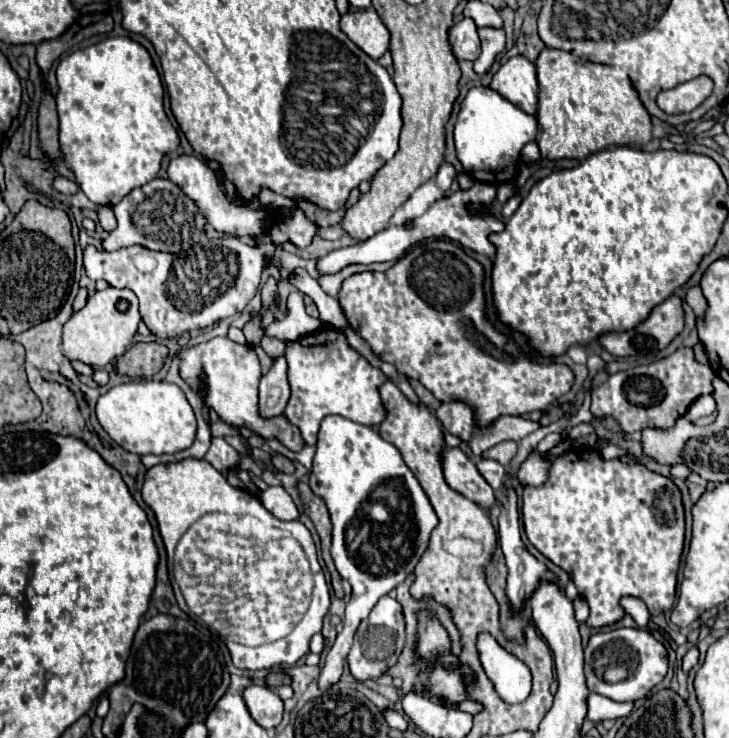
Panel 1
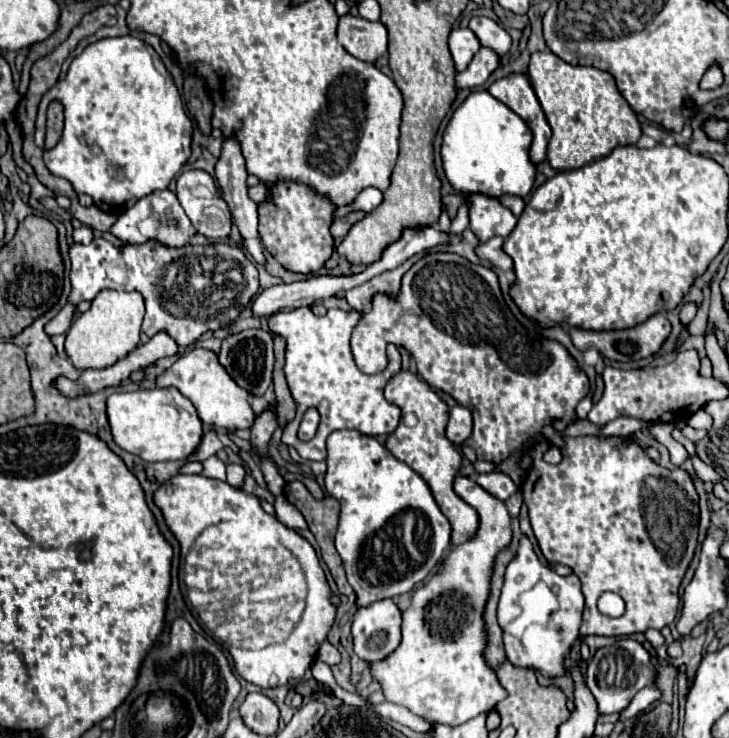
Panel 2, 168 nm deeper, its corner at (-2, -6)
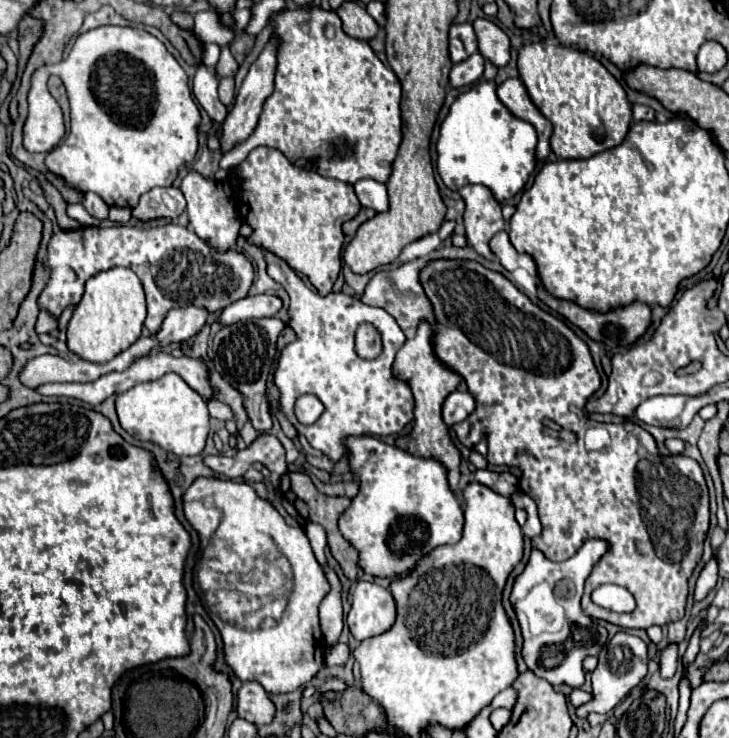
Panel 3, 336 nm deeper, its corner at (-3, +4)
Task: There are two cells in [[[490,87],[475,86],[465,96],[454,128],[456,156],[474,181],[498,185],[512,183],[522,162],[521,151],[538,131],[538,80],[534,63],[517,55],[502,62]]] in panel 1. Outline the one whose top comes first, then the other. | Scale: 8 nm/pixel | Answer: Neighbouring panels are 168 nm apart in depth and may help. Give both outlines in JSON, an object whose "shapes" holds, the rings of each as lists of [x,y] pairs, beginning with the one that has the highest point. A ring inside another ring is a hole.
{"shapes":[[[[513,56],[502,62],[490,84],[493,90],[521,108],[523,112],[536,115],[538,108],[536,67],[525,56]]],[[[475,86],[470,88],[469,92],[462,101],[457,123],[454,128],[454,143],[456,156],[463,165],[463,170],[469,174],[474,181],[498,185],[512,183],[519,171],[520,163],[522,162],[521,151],[529,142],[534,141],[538,131],[538,120],[536,115],[527,114],[515,104],[509,102],[493,88],[487,86]]]]}

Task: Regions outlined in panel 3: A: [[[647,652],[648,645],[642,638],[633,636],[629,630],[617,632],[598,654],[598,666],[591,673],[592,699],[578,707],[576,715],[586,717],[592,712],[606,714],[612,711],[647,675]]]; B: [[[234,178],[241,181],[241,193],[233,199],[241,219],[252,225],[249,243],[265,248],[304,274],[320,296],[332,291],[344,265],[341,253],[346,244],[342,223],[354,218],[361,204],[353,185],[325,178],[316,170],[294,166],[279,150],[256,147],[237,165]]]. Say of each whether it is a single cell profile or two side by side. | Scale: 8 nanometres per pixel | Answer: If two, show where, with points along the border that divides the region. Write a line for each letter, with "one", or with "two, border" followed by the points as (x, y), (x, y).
A: one
B: one

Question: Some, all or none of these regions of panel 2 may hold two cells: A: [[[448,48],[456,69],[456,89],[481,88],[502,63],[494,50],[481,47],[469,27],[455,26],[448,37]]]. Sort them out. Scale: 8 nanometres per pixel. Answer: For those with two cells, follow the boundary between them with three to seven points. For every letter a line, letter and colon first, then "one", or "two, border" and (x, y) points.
A: two, border (482, 47), (472, 56), (466, 67), (456, 73)

